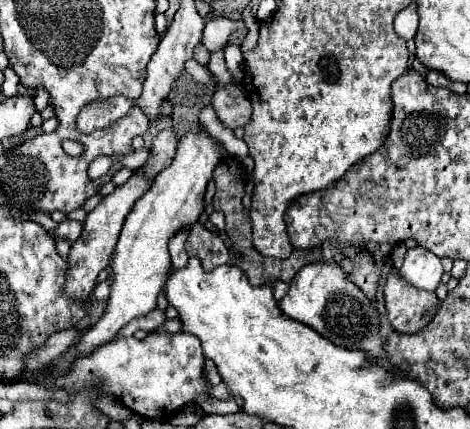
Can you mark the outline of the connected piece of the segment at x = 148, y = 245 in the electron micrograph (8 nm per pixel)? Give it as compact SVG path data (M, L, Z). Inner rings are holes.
M205 130L189 132L179 140L177 154L171 166L167 166L155 176L153 186L135 202L131 214L123 224L123 232L119 236L115 256L111 260L113 286L105 314L81 336L81 342L77 342L77 346L73 346L73 350L69 350L57 362L57 374L65 374L71 360L89 354L101 344L107 344L127 322L151 312L157 306L157 294L163 290L165 278L171 270L167 244L179 228L197 222L199 214L203 212L203 194L207 182L213 176L213 166L217 166L217 162L225 154L225 148L221 148L221 144L213 140Z

